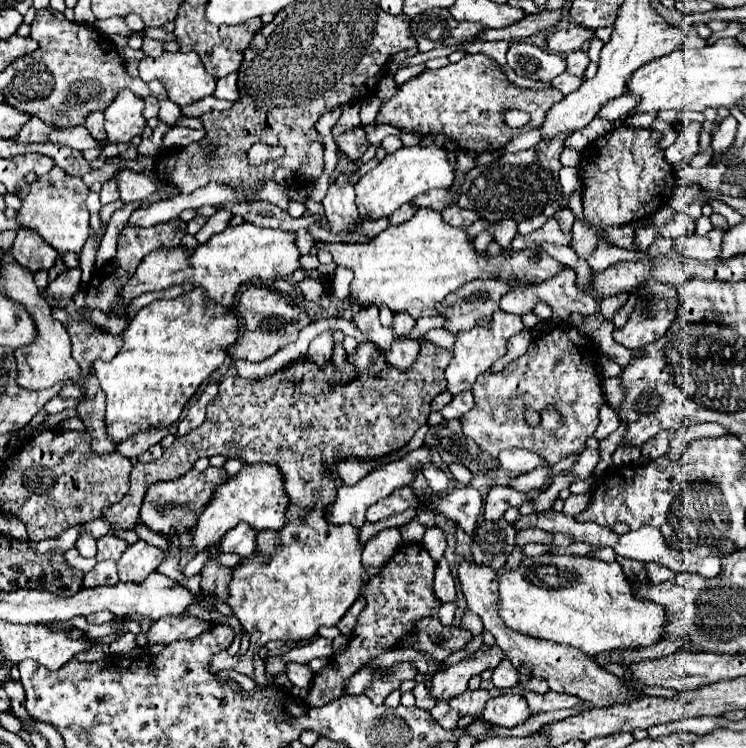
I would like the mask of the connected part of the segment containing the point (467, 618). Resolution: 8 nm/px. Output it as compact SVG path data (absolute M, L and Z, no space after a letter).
M465 610L465 616L463 616L463 620L461 620L461 626L467 628L467 630L471 630L471 634L479 634L479 632L483 632L481 618L479 618L477 614L467 612L467 610Z

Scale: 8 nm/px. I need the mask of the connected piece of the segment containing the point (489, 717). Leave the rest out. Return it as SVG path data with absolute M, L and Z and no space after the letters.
M501 694L491 698L483 710L483 718L497 726L513 728L523 724L531 716L527 700L521 694Z

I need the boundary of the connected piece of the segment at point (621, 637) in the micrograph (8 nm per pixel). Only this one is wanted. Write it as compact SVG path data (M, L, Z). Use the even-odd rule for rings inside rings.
M549 554L525 558L517 570L499 578L499 598L499 616L509 628L577 648L589 658L601 652L647 648L665 636L665 608L637 600L617 562Z

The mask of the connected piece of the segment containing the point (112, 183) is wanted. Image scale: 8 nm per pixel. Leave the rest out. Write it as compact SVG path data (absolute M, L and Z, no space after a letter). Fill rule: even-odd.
M109 180L109 182L105 182L99 194L101 194L101 204L107 204L107 202L115 202L115 200L119 198L117 180Z

